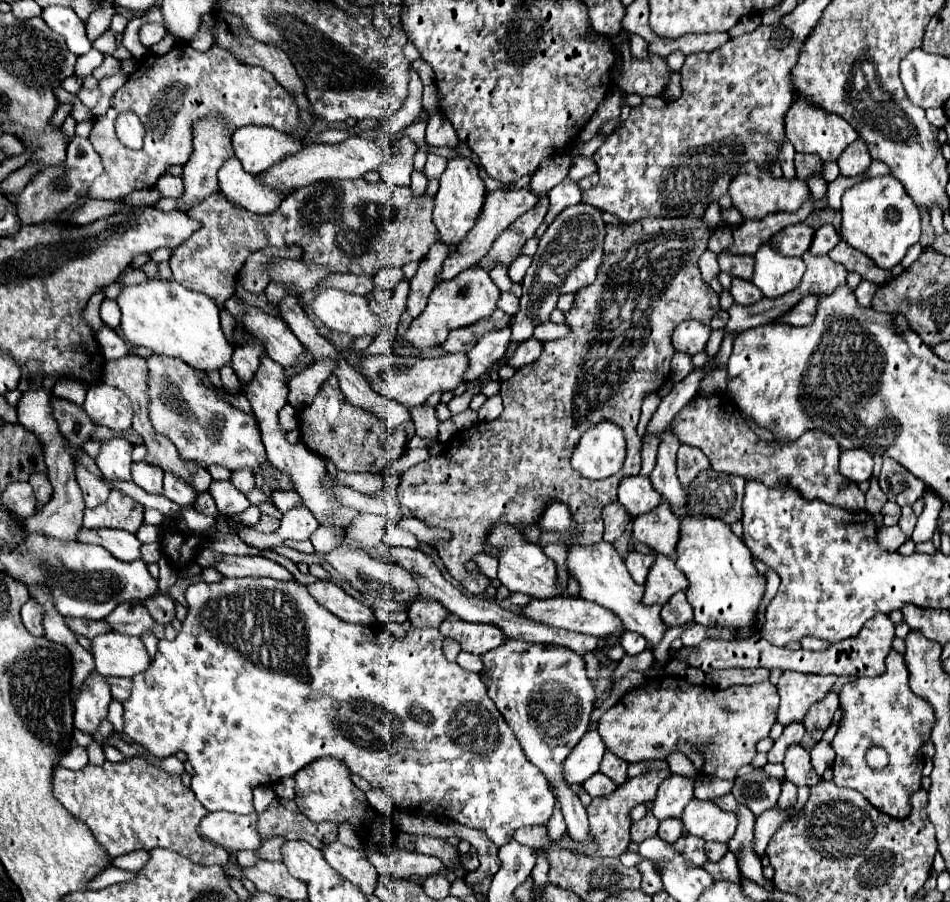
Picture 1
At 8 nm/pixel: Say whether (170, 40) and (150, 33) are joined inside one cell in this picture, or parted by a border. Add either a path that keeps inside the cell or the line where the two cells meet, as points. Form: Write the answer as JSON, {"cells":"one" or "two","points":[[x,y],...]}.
{"cells":"two","points":[[149,49],[155,44],[159,43],[166,36],[166,33],[168,31]]}

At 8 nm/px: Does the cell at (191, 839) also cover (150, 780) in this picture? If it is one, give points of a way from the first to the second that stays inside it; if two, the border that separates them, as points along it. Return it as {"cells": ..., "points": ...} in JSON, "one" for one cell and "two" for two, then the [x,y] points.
{"cells":"one","points":[[168,799]]}

